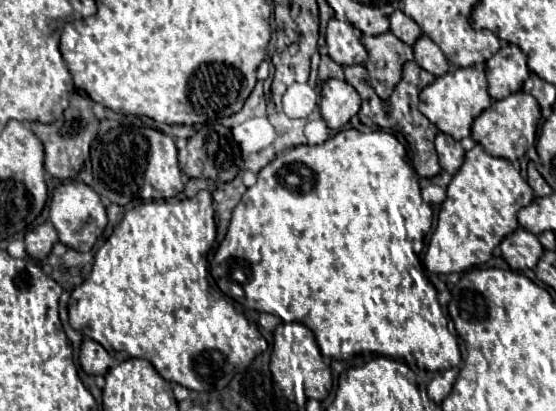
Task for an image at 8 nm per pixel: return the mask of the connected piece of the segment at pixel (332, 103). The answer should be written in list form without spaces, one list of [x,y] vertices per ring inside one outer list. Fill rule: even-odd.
[[[329,79],[321,91],[321,115],[331,129],[341,129],[361,109],[359,93],[339,79]]]

